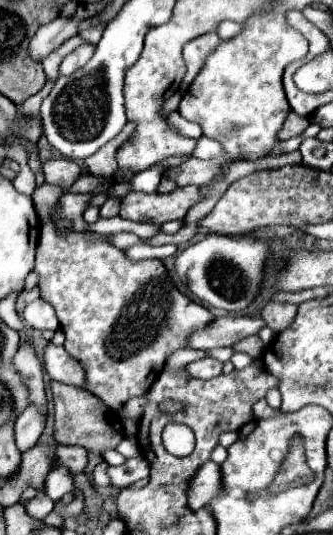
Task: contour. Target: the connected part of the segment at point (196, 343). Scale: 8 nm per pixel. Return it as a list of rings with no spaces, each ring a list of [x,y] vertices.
[[[217,317],[205,327],[197,329],[187,337],[189,349],[213,349],[213,347],[231,347],[243,337],[255,335],[265,325],[263,319],[253,317]]]

